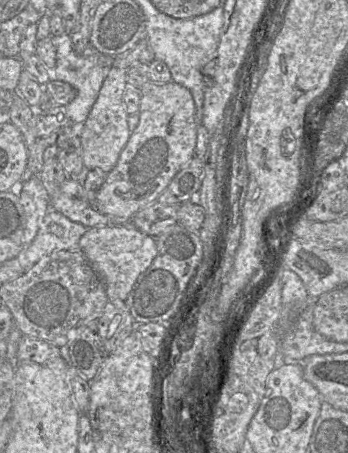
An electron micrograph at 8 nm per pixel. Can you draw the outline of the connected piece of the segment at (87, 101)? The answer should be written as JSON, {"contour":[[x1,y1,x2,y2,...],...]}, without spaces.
{"contour":[[68,34,51,36,51,39,56,48,56,66,49,69,50,81,66,82,76,90,76,97,65,107,70,122,73,125,83,125,99,96,103,82,108,75,109,67,105,65,105,57,101,54,77,55,73,49,71,36]]}

